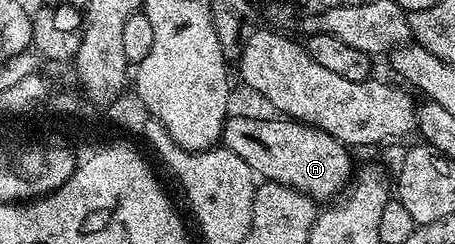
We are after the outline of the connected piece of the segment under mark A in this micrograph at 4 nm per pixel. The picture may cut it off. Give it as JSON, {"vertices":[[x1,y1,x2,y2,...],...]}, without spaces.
{"vertices":[[229,115,224,122,223,147,238,154,238,158,242,158,242,162,246,162,246,166,265,181,298,190,314,202,339,197,354,176,349,145,310,124,301,124,291,118,276,119,280,120]]}

